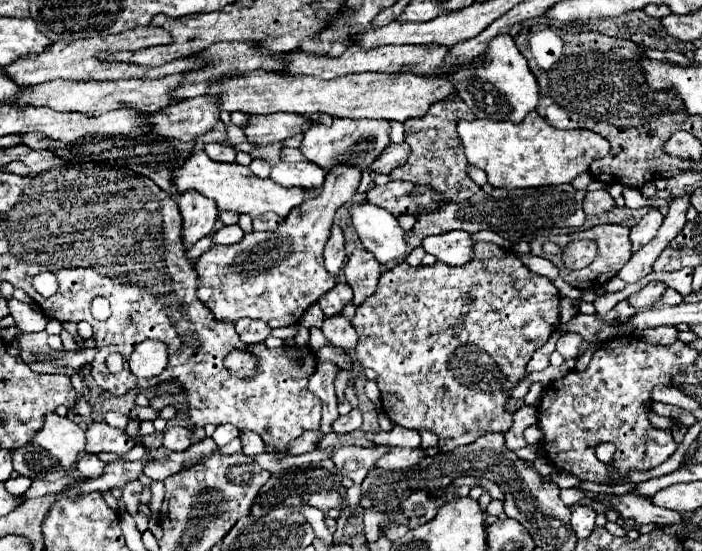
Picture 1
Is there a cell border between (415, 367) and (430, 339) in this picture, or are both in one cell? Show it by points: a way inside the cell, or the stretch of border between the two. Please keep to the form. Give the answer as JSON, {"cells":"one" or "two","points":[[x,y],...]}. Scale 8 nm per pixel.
{"cells":"one","points":[[419,352]]}

